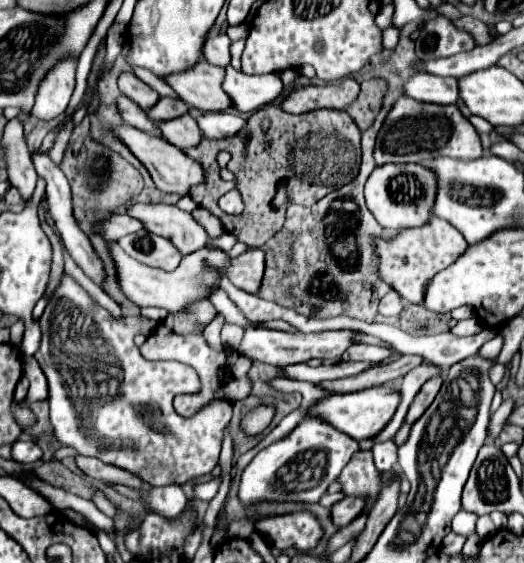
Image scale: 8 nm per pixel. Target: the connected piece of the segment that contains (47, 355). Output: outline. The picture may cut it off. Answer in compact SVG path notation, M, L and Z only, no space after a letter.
M62 273L58 289L54 291L54 297L50 297L44 315L40 317L42 341L34 357L48 379L50 423L54 427L54 437L64 447L74 449L78 455L96 457L102 463L120 467L152 487L184 485L210 473L218 465L224 427L230 423L232 405L218 401L188 419L174 411L172 399L182 393L200 391L200 379L196 371L184 363L152 363L140 355L138 347L134 345L134 333L146 331L144 327L154 325L154 321L142 317L112 317L112 313L100 307L68 273Z

